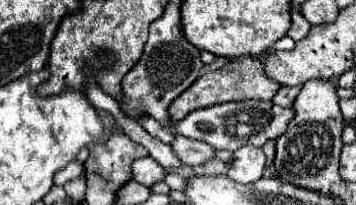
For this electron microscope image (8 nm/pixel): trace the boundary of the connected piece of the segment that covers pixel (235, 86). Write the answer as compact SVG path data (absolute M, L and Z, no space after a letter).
M236 57L230 61L230 67L222 67L218 71L210 71L210 73L198 77L178 99L172 101L172 105L168 107L170 125L176 125L190 111L196 111L202 107L212 107L212 105L220 105L220 103L228 103L228 101L244 101L244 99L270 101L278 89L280 89L280 85L264 75L260 61L256 61L252 57Z

